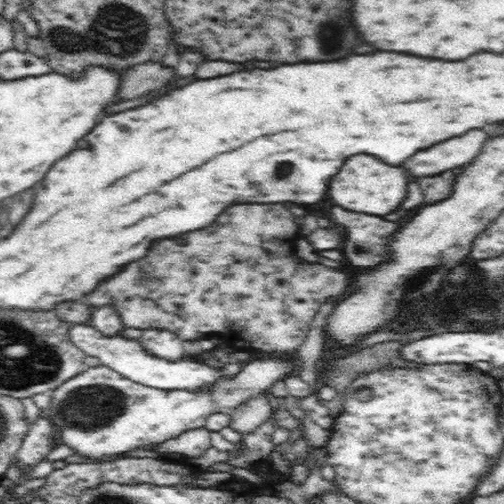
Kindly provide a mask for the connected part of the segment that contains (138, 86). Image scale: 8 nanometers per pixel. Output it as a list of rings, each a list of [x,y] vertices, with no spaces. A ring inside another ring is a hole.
[[[151,61],[131,66],[122,82],[121,98],[139,98],[149,92],[160,90],[177,79],[176,67],[168,68],[160,62]]]

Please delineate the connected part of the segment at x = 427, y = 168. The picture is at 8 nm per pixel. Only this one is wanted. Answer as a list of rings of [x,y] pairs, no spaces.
[[[468,130],[462,136],[454,136],[428,150],[420,150],[404,162],[404,168],[414,176],[434,176],[469,165],[480,154],[490,134],[484,130]]]

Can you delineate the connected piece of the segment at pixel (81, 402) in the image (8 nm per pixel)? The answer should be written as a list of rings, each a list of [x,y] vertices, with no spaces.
[[[292,353],[269,354],[251,358],[243,364],[241,372],[230,378],[218,378],[200,390],[160,390],[128,380],[108,367],[86,367],[54,391],[50,418],[59,430],[63,444],[91,461],[108,461],[130,451],[148,449],[183,432],[205,426],[207,418],[216,413],[228,413],[260,395],[289,376],[299,366]]]

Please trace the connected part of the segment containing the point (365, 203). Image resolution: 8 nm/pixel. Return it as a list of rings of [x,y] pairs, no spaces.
[[[362,154],[362,156],[352,156],[344,162],[340,172],[332,178],[328,194],[334,204],[346,210],[384,216],[394,212],[402,204],[396,200],[406,198],[406,190],[408,190],[408,176],[402,168],[388,166],[384,162],[378,162],[378,158],[370,158],[368,154]]]

